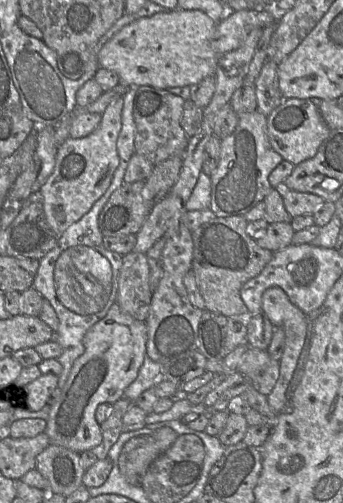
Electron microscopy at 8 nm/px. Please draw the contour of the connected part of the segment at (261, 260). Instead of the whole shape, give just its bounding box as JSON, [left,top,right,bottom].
[191,216,273,319]

